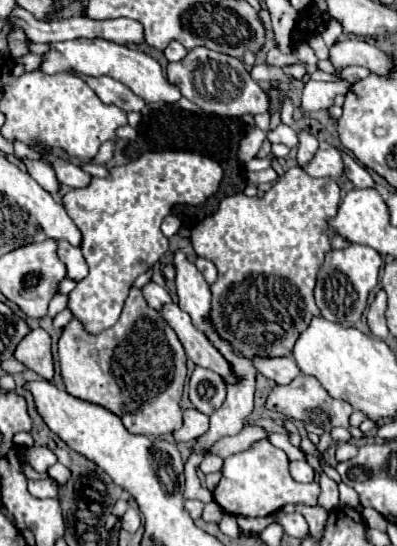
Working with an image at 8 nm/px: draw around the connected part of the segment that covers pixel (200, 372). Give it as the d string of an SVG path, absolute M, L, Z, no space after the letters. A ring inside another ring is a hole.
M195 368L189 380L189 400L203 414L213 414L225 402L225 382L219 374L207 368Z

